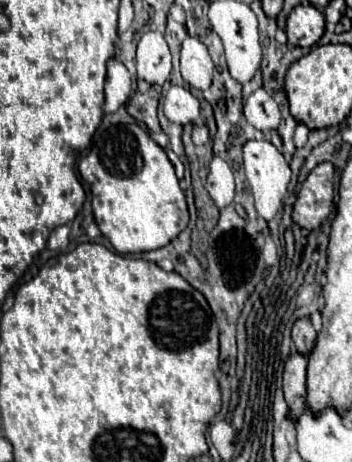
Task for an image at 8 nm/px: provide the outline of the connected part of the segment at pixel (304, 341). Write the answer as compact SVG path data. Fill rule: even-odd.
M299 319L299 321L295 321L291 335L293 335L293 343L295 343L297 353L301 353L301 355L311 353L311 349L315 347L315 337L317 337L317 333L315 333L315 329L313 329L313 325L311 325L309 319Z

